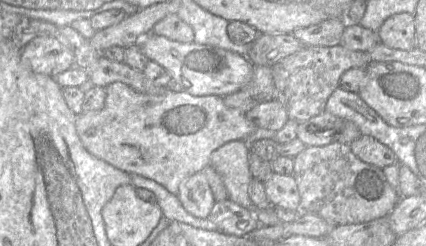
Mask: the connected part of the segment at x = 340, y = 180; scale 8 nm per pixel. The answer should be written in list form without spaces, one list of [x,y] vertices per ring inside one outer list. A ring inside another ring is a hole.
[[[335,141],[325,146],[308,146],[293,160],[293,177],[300,194],[299,212],[319,216],[334,227],[366,223],[374,219],[388,217],[402,198],[398,189],[390,185],[383,170],[360,160],[352,152],[350,144]]]

